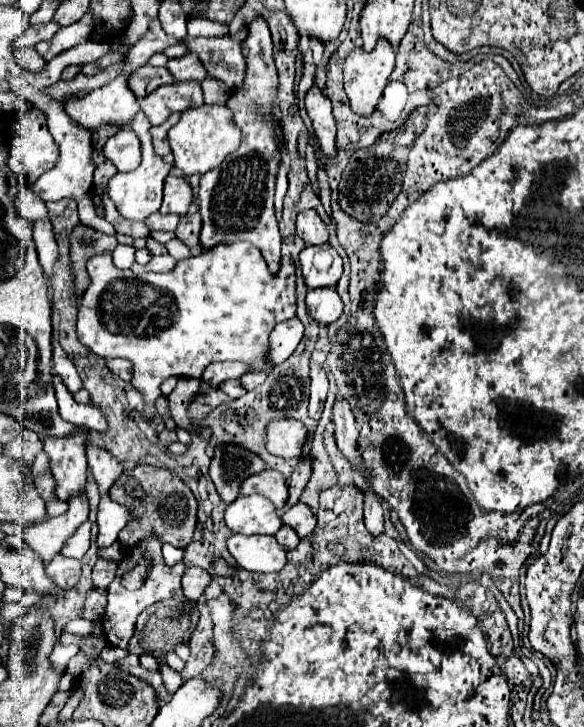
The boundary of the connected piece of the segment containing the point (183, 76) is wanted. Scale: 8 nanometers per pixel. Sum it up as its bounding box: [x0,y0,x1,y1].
[165,53,207,81]

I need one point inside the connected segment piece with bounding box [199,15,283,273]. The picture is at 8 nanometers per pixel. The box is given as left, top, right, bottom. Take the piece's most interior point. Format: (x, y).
(236, 204)

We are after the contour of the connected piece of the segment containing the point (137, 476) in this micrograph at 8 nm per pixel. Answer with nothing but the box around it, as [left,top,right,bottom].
[109,465,197,549]

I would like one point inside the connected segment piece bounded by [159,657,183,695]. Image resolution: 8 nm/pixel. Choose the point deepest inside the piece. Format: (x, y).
(172, 680)

